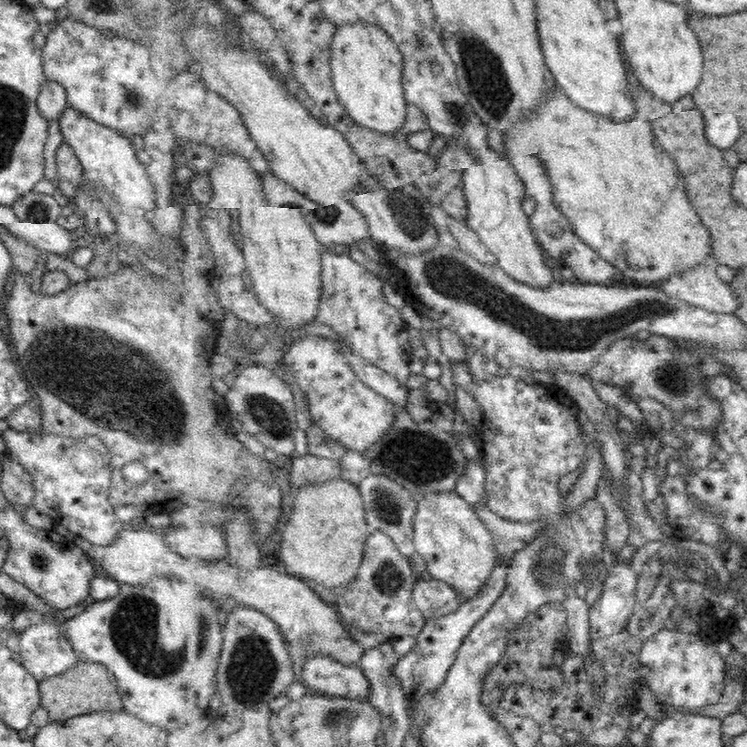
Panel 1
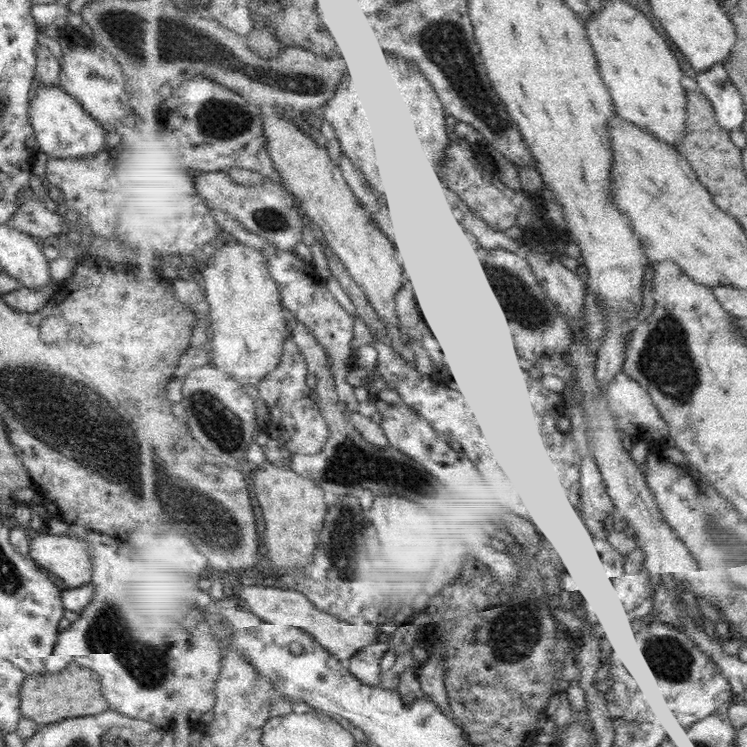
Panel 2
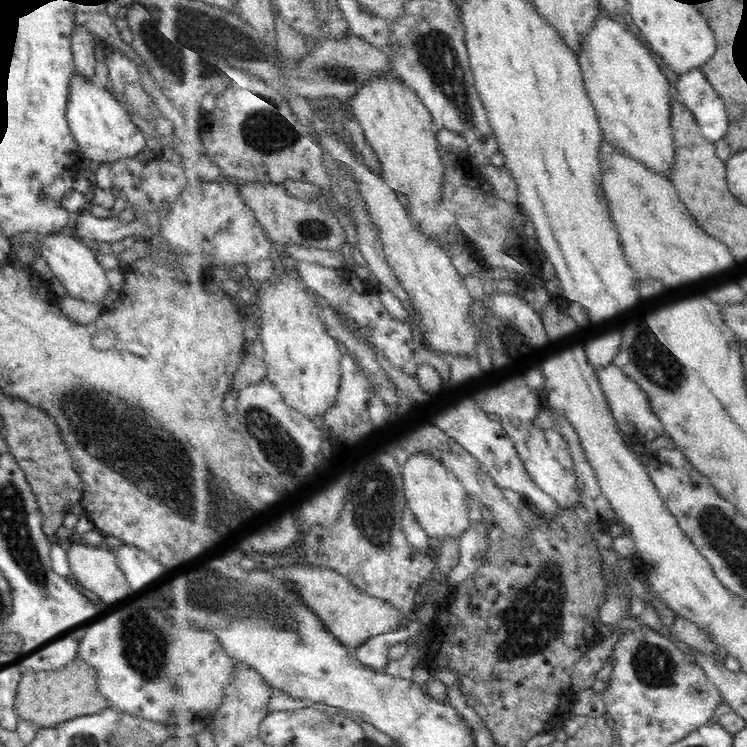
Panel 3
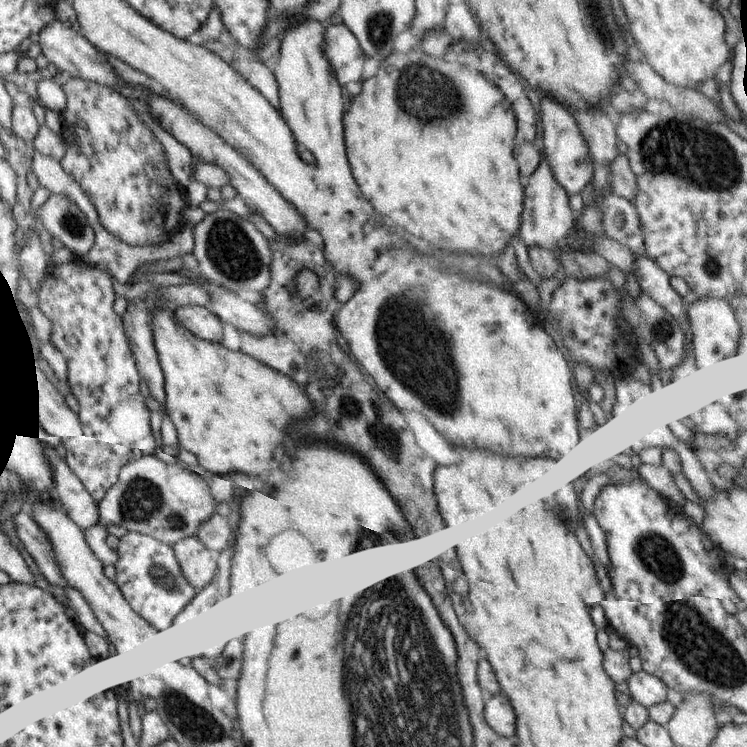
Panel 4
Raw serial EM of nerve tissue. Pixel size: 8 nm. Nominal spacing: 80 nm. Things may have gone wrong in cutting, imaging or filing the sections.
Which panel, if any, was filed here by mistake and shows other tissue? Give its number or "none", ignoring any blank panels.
4

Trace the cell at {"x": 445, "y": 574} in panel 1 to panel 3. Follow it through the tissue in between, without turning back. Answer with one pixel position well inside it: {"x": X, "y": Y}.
{"x": 441, "y": 501}

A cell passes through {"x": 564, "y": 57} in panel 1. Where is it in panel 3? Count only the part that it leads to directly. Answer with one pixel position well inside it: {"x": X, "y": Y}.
{"x": 626, "y": 86}

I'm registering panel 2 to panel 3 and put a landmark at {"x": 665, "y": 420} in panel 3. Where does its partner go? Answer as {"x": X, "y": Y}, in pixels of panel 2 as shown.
{"x": 670, "y": 421}

